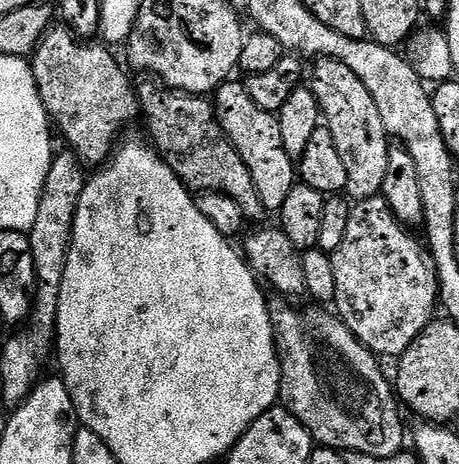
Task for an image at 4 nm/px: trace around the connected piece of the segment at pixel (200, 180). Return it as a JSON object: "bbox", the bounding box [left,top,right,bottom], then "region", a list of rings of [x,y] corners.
{"bbox":[136,78,267,221],"region":[[[153,78],[142,80],[145,81],[136,85],[137,100],[141,103],[140,115],[143,120],[145,116],[152,147],[161,153],[170,170],[190,192],[222,192],[227,194],[227,198],[239,202],[246,221],[264,221],[261,219],[266,219],[267,213],[263,202],[259,202],[259,190],[255,190],[251,170],[247,170],[243,158],[239,158],[235,146],[219,126],[214,101],[208,95],[192,96],[189,92],[166,88]]]}

